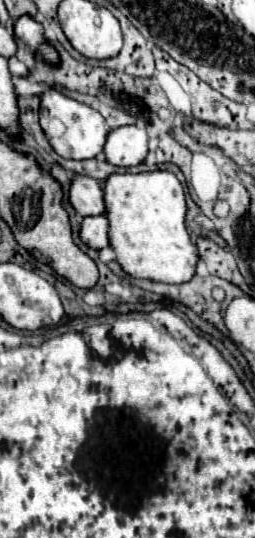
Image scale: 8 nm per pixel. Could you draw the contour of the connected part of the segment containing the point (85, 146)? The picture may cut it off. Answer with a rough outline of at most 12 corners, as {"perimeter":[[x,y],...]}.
{"perimeter":[[56,88],[40,94],[54,152],[96,158],[110,132],[100,112]]}

